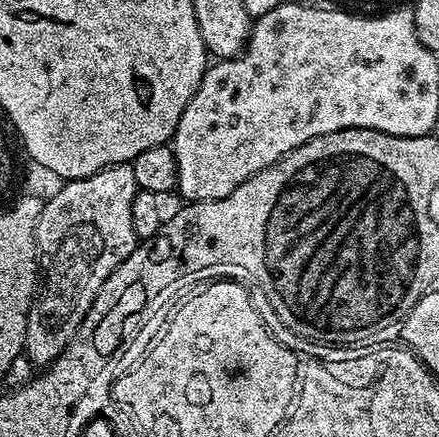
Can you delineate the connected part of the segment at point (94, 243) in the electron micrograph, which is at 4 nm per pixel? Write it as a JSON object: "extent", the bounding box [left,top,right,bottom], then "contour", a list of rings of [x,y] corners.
{"extent":[25,163,140,368],"contour":[[[114,163],[111,167],[93,173],[87,179],[73,179],[62,184],[63,188],[44,202],[41,217],[35,226],[35,250],[41,272],[41,286],[31,301],[27,314],[25,345],[27,360],[36,368],[50,367],[69,345],[89,309],[95,304],[101,285],[133,253],[137,246],[133,229],[133,197],[140,191],[131,163]]]}

